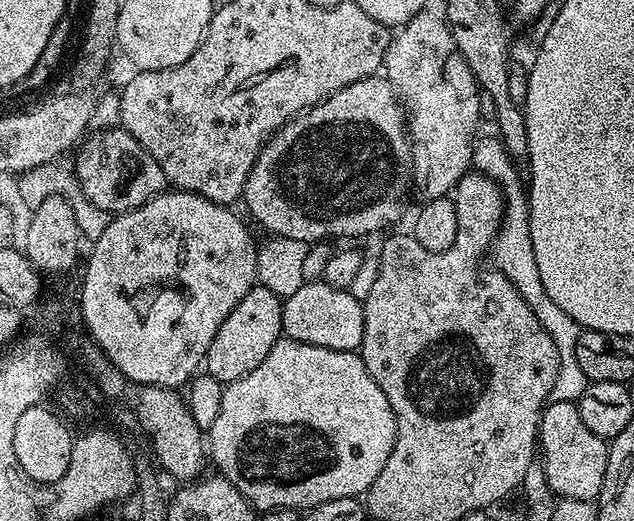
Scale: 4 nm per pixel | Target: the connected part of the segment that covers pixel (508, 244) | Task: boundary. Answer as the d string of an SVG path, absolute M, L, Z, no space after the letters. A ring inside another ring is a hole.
M496 134L483 135L473 145L472 170L497 180L501 185L501 192L505 194L505 220L502 221L497 236L493 239L492 266L505 274L507 281L511 281L511 285L515 285L519 297L523 297L523 301L527 301L527 305L533 310L535 317L539 317L539 325L543 325L543 329L547 329L547 333L551 333L551 341L555 341L555 349L559 349L561 371L555 376L555 385L551 385L549 402L571 401L576 403L590 384L583 369L579 369L579 361L575 361L575 341L579 341L582 328L578 327L574 319L567 317L567 313L563 313L563 309L559 309L559 305L555 305L555 301L551 301L551 296L547 293L547 288L539 277L535 249L531 249L527 187L522 176L521 179L517 176L516 167L518 166L515 164L515 160L507 153L507 149Z

